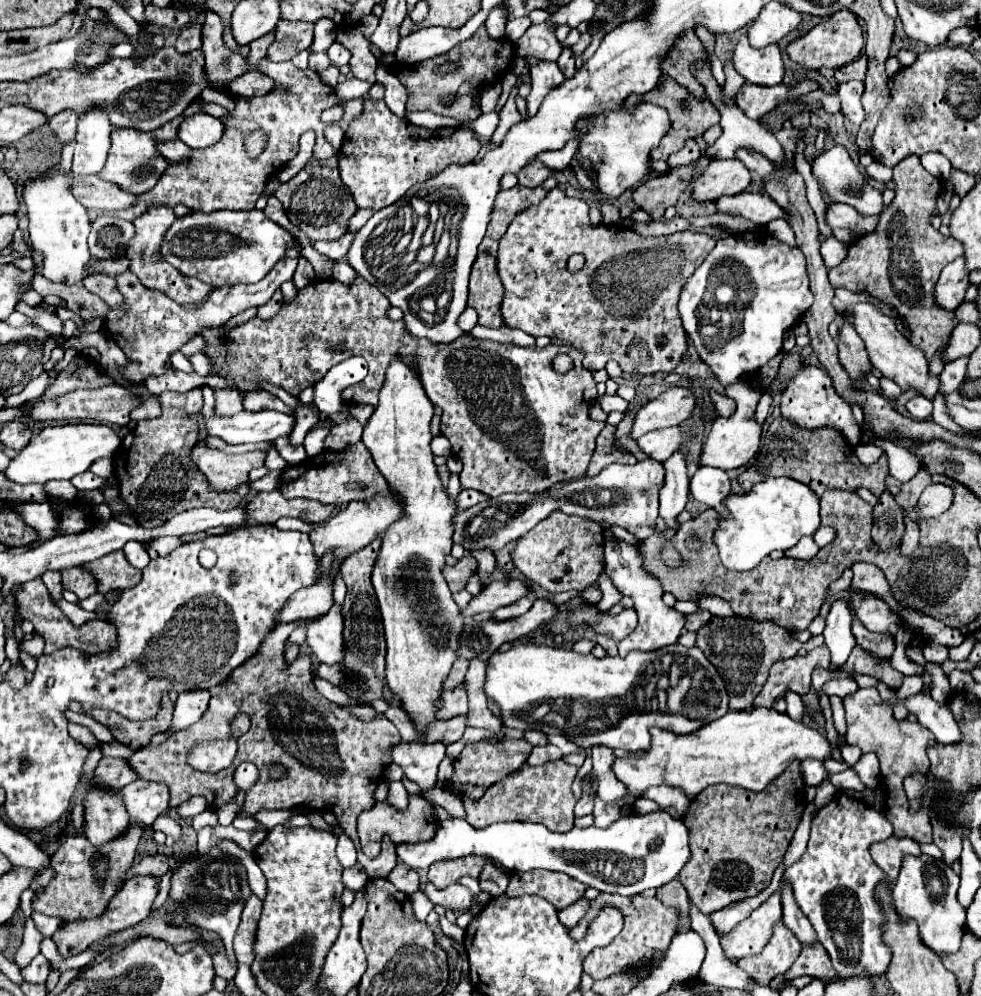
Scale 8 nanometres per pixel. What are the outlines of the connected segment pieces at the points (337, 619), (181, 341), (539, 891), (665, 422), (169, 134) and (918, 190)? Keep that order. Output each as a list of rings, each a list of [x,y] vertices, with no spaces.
[[[338,575],[335,579],[334,599],[335,603],[323,617],[313,619],[307,625],[307,645],[311,653],[327,665],[339,663],[343,659],[343,617],[342,605],[347,588],[343,579]]]
[[[293,251],[287,253],[285,261],[279,261],[267,277],[263,277],[259,283],[237,283],[237,285],[223,285],[215,287],[203,303],[175,303],[173,299],[167,299],[161,291],[151,291],[149,287],[143,287],[139,283],[139,277],[135,277],[129,269],[121,275],[117,275],[117,289],[123,293],[125,301],[123,307],[111,309],[111,313],[105,319],[105,325],[115,339],[115,343],[123,349],[123,353],[131,359],[131,363],[123,369],[123,377],[131,383],[145,381],[149,375],[163,375],[171,369],[171,353],[179,351],[185,343],[189,343],[193,337],[201,335],[205,329],[217,329],[225,325],[231,317],[237,313],[259,307],[267,303],[273,293],[281,287],[283,281],[291,281],[295,273],[293,265]]]
[[[543,869],[527,871],[525,879],[519,879],[519,883],[509,883],[505,895],[507,897],[519,897],[519,895],[539,895],[555,905],[555,909],[565,909],[577,899],[581,899],[587,891],[585,883],[577,883],[577,879],[571,879],[563,873],[551,873]]]
[[[669,387],[665,393],[649,401],[635,417],[631,437],[639,439],[641,435],[665,429],[689,419],[695,411],[695,393],[689,387]]]
[[[199,99],[197,103],[189,105],[183,115],[175,117],[173,121],[165,123],[163,127],[159,127],[157,131],[145,133],[145,131],[137,131],[137,129],[113,129],[111,133],[111,149],[109,149],[109,157],[107,157],[107,165],[103,167],[103,171],[99,173],[101,179],[111,181],[119,187],[123,187],[125,191],[135,191],[135,193],[145,193],[151,187],[155,187],[155,183],[163,177],[163,171],[171,165],[159,151],[157,145],[161,141],[171,141],[177,139],[177,131],[179,131],[179,123],[183,123],[183,119],[187,119],[187,115],[195,115],[203,111],[203,99]]]
[[[909,155],[893,167],[893,185],[895,199],[881,211],[875,231],[859,237],[857,243],[849,247],[843,263],[829,269],[829,281],[833,287],[849,291],[867,289],[907,321],[911,329],[911,345],[919,347],[927,361],[937,353],[941,353],[943,359],[951,331],[959,321],[953,311],[935,307],[935,279],[939,279],[941,269],[949,261],[963,255],[963,245],[951,237],[943,237],[931,225],[931,219],[939,213],[937,199],[943,193],[945,181],[931,175],[917,155]]]

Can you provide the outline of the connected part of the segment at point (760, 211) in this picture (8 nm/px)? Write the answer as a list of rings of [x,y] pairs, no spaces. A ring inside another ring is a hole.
[[[739,193],[739,195],[731,195],[731,197],[723,197],[715,201],[715,209],[717,213],[725,213],[731,217],[745,217],[757,225],[767,225],[769,221],[777,219],[777,217],[785,217],[783,209],[779,209],[779,205],[775,201],[771,201],[767,195],[763,193]]]

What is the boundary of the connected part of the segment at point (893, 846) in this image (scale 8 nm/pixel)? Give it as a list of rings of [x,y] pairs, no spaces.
[[[891,835],[891,839],[871,845],[873,861],[885,871],[885,875],[891,879],[891,883],[899,875],[903,855],[921,855],[919,843],[913,839],[901,839],[897,835]]]

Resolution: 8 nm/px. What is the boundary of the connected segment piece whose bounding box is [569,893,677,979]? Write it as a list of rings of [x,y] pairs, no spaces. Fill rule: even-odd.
[[[601,893],[597,899],[591,901],[591,909],[587,911],[587,915],[579,921],[577,927],[573,927],[569,933],[573,939],[581,939],[587,935],[589,923],[597,917],[597,913],[605,907],[605,905],[613,905],[623,913],[625,925],[623,931],[619,933],[619,937],[615,937],[607,947],[597,947],[589,953],[589,957],[583,961],[583,969],[585,973],[589,973],[593,979],[605,979],[613,973],[625,971],[631,963],[639,963],[643,959],[649,959],[653,955],[655,949],[667,949],[671,943],[671,937],[675,935],[675,923],[677,923],[677,911],[671,907],[663,907],[655,897],[645,899],[641,895],[635,897],[621,897],[621,895],[611,895],[611,893]]]

